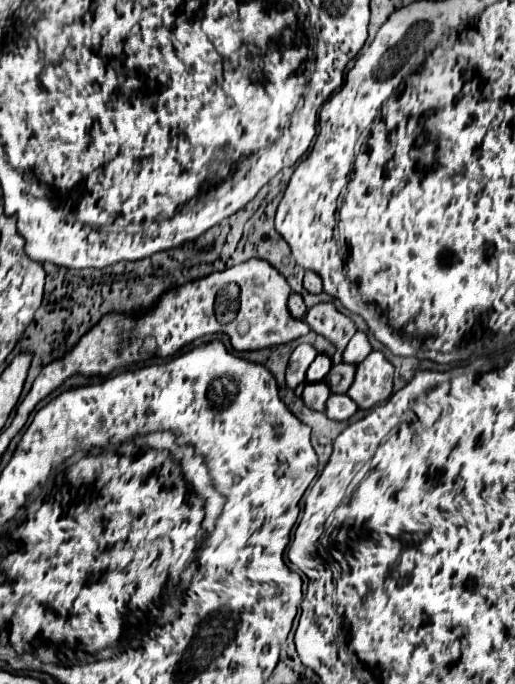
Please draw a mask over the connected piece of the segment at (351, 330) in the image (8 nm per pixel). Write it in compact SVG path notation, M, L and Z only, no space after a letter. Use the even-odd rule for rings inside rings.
M318 303L312 309L308 309L306 323L310 325L312 331L320 333L332 345L336 345L336 349L338 349L336 357L334 357L336 361L340 359L340 355L344 353L348 341L356 333L356 325L352 323L352 319L346 317L346 315L342 315L334 307L334 303Z

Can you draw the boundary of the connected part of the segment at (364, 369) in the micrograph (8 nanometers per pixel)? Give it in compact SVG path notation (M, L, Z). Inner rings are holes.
M372 351L358 365L348 397L356 401L358 409L372 409L392 395L392 375L394 365L380 351Z

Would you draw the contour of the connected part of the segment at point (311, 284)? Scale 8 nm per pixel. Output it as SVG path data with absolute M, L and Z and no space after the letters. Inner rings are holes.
M306 271L304 275L304 289L310 293L320 293L322 291L322 279L314 271Z

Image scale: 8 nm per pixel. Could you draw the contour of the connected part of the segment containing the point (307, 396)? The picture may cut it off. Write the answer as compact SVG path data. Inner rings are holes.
M320 381L320 383L306 383L304 391L302 391L302 399L306 403L306 407L314 409L314 411L326 411L326 401L330 397L330 387Z

